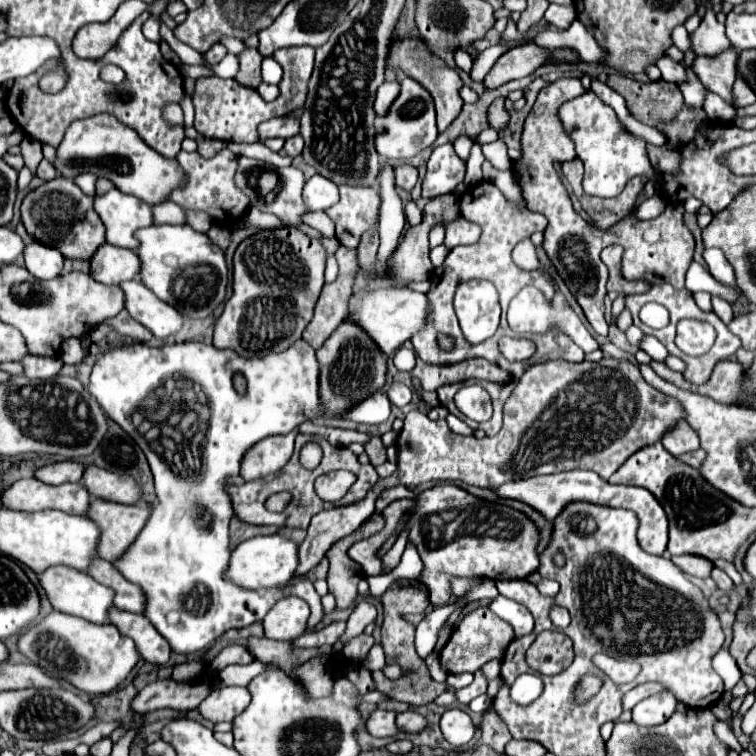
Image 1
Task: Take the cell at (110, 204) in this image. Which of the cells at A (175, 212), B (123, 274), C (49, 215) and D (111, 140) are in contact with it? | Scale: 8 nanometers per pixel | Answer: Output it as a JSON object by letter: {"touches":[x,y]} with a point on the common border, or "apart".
{"A":{"touches":[152,215]},"B":{"touches":[121,247]},"C":{"touches":[100,218]},"D":{"touches":[134,195]}}

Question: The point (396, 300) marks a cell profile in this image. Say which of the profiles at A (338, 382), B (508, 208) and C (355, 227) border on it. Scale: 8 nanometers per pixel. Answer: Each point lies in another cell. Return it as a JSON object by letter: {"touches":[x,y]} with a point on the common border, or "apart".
{"A":{"touches":[368,336]},"B":{"touches":[424,317]},"C":"apart"}

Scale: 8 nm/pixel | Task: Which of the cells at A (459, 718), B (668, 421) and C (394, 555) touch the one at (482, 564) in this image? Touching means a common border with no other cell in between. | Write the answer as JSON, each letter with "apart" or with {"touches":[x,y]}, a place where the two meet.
{"A":"apart","B":{"touches":[447,481]},"C":{"touches":[383,564]}}

